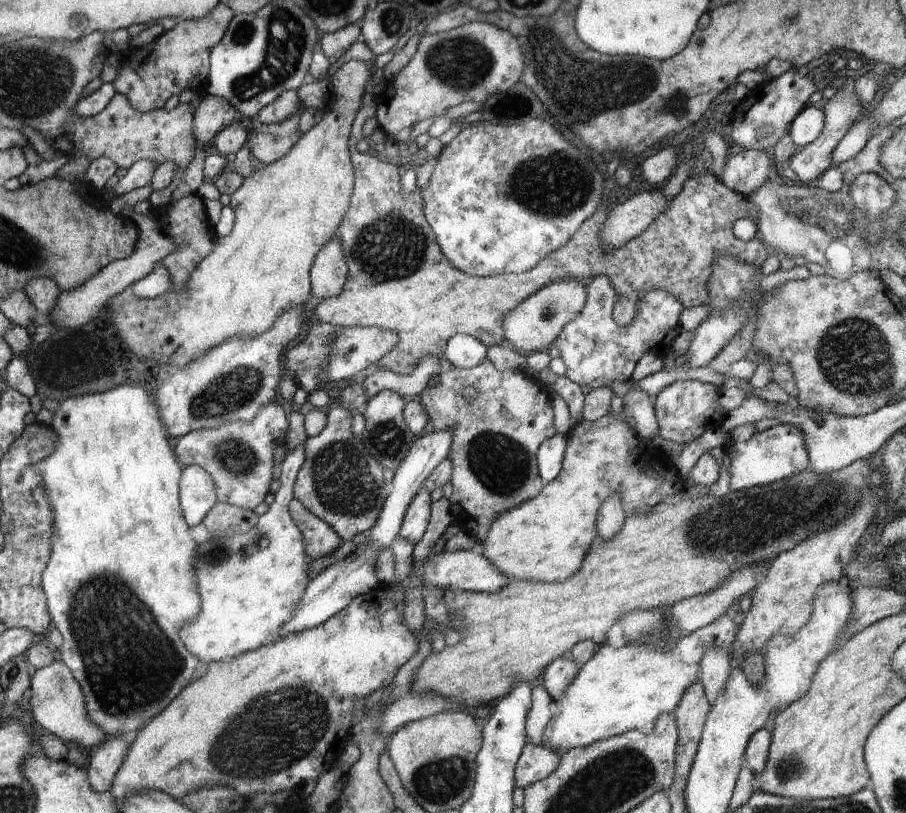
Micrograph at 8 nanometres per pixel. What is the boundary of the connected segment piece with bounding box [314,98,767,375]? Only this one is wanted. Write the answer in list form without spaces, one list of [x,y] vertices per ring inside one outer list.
[[[374,98],[370,105],[361,105],[351,125],[348,141],[355,183],[351,203],[338,232],[349,273],[340,294],[322,299],[314,309],[314,314],[317,320],[323,323],[344,327],[378,327],[395,332],[399,338],[396,348],[376,364],[383,366],[382,369],[388,369],[399,375],[411,375],[422,357],[430,355],[438,360],[442,358],[445,355],[447,340],[458,333],[477,338],[487,348],[504,345],[507,343],[503,329],[505,316],[535,292],[556,281],[585,283],[597,276],[608,278],[616,294],[631,301],[618,302],[613,308],[613,319],[616,324],[625,327],[636,318],[639,309],[632,303],[641,299],[648,291],[666,291],[679,300],[686,309],[710,305],[711,296],[707,284],[711,278],[713,262],[721,255],[732,257],[740,263],[747,263],[754,269],[760,269],[767,258],[765,244],[759,235],[749,241],[742,241],[732,233],[732,226],[739,218],[749,218],[756,224],[761,215],[760,209],[757,209],[748,197],[730,190],[722,181],[707,173],[695,174],[686,179],[682,190],[670,203],[669,209],[640,236],[634,237],[622,246],[607,249],[601,243],[603,226],[608,222],[609,214],[617,205],[611,202],[600,204],[594,214],[572,235],[566,246],[549,254],[532,270],[487,277],[466,274],[452,266],[452,263],[448,264],[448,259],[437,243],[437,236],[425,217],[424,201],[421,199],[419,189],[407,193],[400,184],[398,166],[387,162],[383,157],[371,156],[356,149],[358,141],[364,138],[362,126],[368,118],[375,116],[376,111],[377,103]]]

